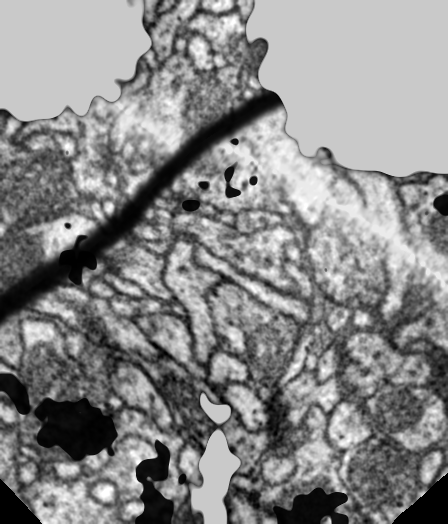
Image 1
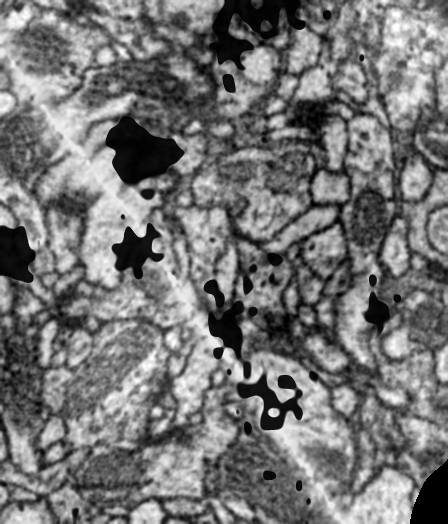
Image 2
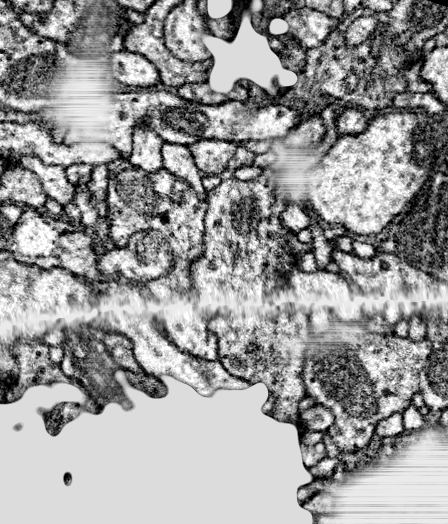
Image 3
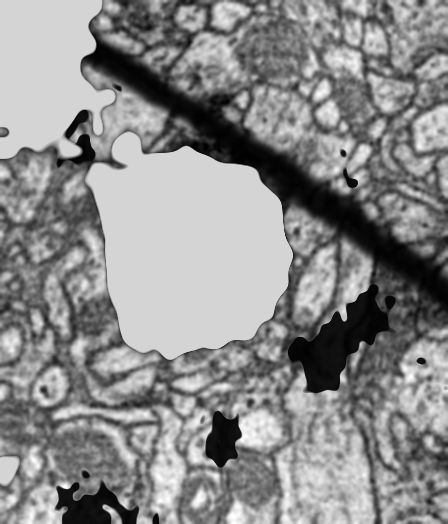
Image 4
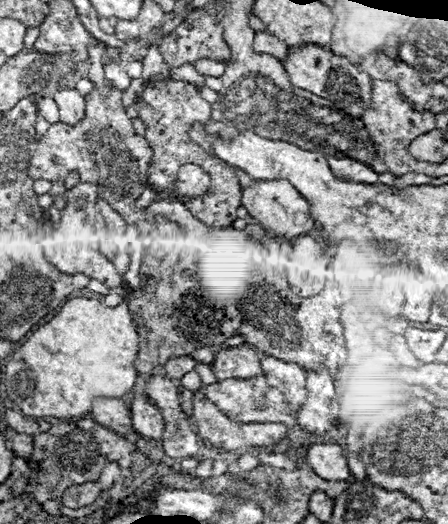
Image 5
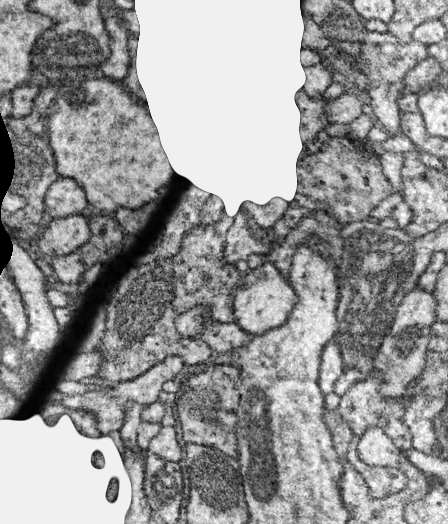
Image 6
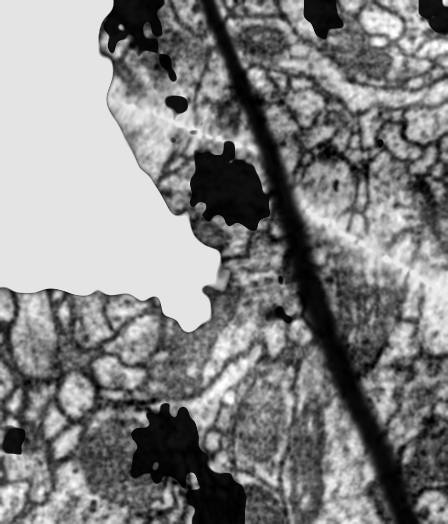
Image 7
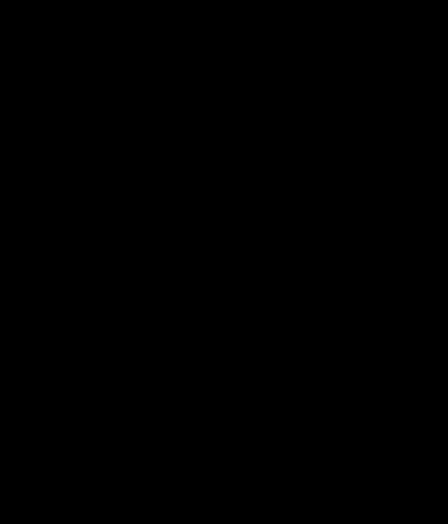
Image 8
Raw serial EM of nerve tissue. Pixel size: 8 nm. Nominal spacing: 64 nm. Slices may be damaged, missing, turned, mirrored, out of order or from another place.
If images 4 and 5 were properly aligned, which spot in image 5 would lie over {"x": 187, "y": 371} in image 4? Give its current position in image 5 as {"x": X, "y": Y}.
{"x": 343, "y": 344}

